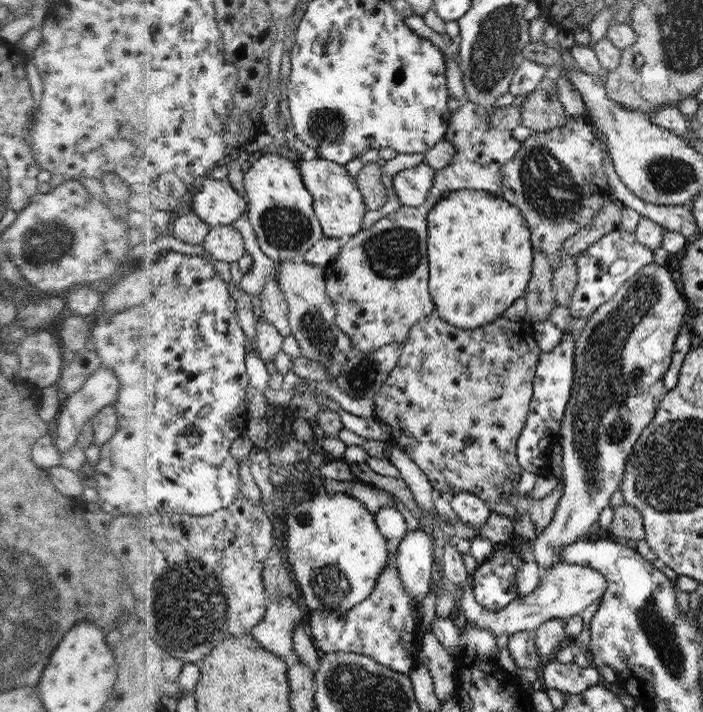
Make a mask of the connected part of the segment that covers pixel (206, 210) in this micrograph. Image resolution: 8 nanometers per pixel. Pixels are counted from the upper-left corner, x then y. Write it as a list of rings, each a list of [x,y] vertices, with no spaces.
[[[211,176],[201,181],[190,198],[193,212],[214,227],[235,225],[250,210],[248,198],[230,180],[216,180]]]

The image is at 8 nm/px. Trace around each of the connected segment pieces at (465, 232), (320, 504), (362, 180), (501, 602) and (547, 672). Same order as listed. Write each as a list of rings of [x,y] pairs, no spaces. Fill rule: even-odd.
[[[450,190],[450,193],[442,196],[442,201],[432,206],[432,211],[428,212],[426,217],[430,218],[430,294],[433,294],[434,304],[437,306],[436,314],[445,319],[446,322],[462,328],[462,330],[474,330],[480,326],[490,324],[498,317],[502,317],[502,313],[508,310],[520,296],[526,294],[526,288],[529,286],[530,276],[533,276],[532,266],[532,244],[530,244],[530,230],[527,225],[527,220],[521,213],[521,210],[513,203],[506,199],[500,200],[496,195],[486,190]]]
[[[316,493],[312,499],[298,504],[290,511],[286,524],[288,564],[312,612],[337,613],[346,617],[355,607],[362,605],[375,594],[379,579],[390,564],[390,550],[394,540],[382,533],[377,513],[372,512],[362,500],[348,493]]]
[[[376,162],[368,163],[356,178],[365,194],[368,210],[382,210],[390,200],[388,186],[384,184],[382,168]]]
[[[508,542],[496,545],[486,562],[471,576],[475,602],[491,612],[500,611],[519,596],[516,571],[526,562],[520,558]]]
[[[557,660],[542,664],[542,680],[548,689],[560,690],[566,695],[582,694],[590,686],[602,682],[602,677],[597,669],[581,667],[570,661],[566,664]]]

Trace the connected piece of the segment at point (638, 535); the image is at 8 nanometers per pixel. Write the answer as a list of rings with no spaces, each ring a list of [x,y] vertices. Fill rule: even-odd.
[[[623,503],[614,509],[610,528],[612,536],[616,535],[618,541],[642,540],[645,538],[643,518],[634,506]]]

